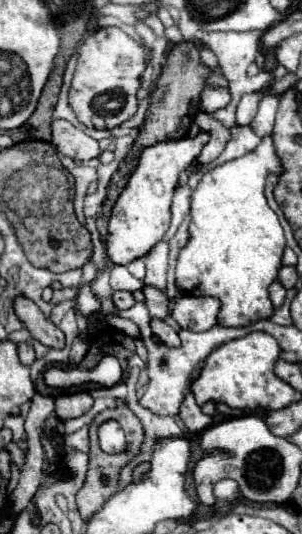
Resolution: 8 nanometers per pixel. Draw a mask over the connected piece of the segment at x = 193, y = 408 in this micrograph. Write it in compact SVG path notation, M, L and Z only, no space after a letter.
M191 394L185 396L185 400L183 400L183 404L181 404L181 410L179 410L179 416L181 416L183 422L187 424L189 432L201 432L201 430L205 430L207 426L217 424L217 422L221 422L223 418L227 418L227 416L223 416L223 414L219 414L219 412L215 412L213 416L203 414Z

